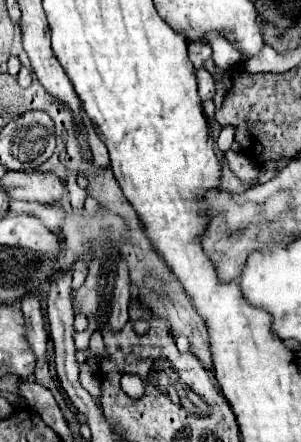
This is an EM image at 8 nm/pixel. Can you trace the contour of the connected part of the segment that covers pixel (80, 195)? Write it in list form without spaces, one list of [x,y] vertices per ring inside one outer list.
[[[72,173],[72,175],[68,175],[68,181],[66,181],[68,185],[68,193],[70,193],[70,201],[72,201],[72,207],[82,207],[84,205],[84,201],[86,201],[86,191],[82,189],[82,187],[78,187],[78,183],[76,183],[76,173]]]

